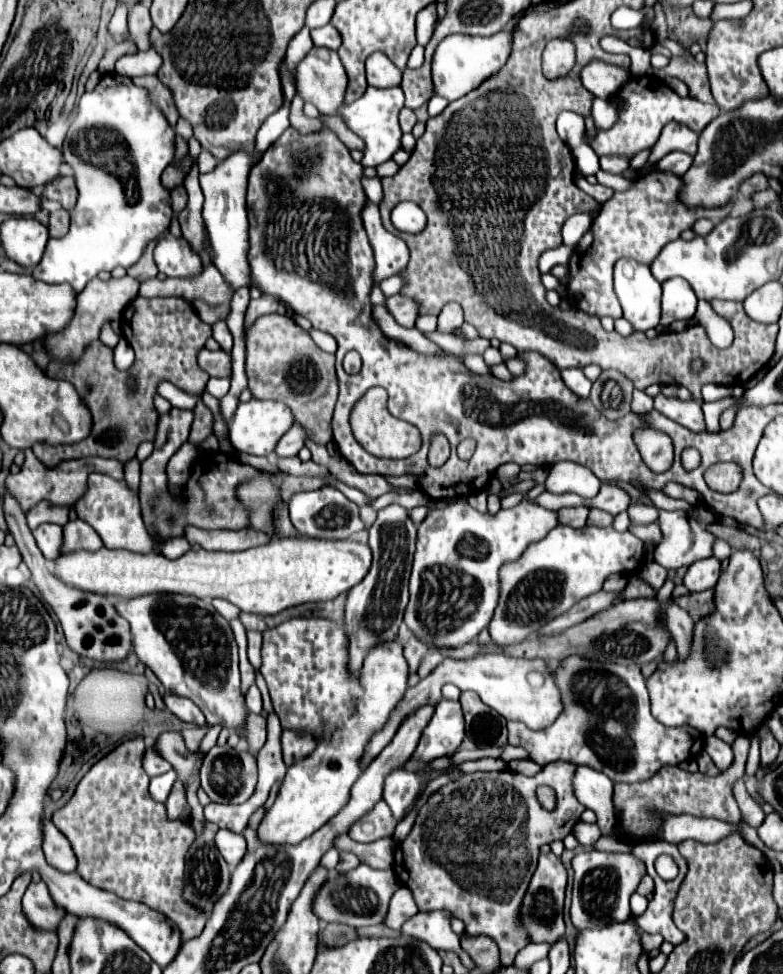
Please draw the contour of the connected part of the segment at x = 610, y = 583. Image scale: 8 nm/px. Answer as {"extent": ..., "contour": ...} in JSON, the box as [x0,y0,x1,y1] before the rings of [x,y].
{"extent":[603,573,627,591],"contour":[[[615,573],[615,575],[607,577],[607,581],[603,583],[603,589],[605,589],[605,591],[619,591],[619,589],[623,589],[625,585],[627,585],[627,579],[625,579],[625,575],[621,575],[621,573]]]}

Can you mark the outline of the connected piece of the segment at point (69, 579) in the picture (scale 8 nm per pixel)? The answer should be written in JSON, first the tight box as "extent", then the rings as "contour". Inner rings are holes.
{"extent":[55,537,371,615],"contour":[[[283,537],[267,545],[259,545],[235,553],[205,551],[205,549],[187,551],[183,557],[173,561],[157,553],[141,555],[133,551],[111,551],[105,547],[99,551],[75,551],[75,553],[65,553],[57,559],[55,577],[81,591],[105,593],[109,597],[131,599],[147,593],[185,593],[185,595],[195,595],[199,599],[221,597],[231,601],[245,613],[275,615],[287,607],[295,607],[309,601],[327,601],[341,595],[343,591],[349,591],[367,575],[369,567],[371,567],[371,549],[367,543],[357,543],[351,539],[325,541],[325,539],[309,539],[309,537]]]}

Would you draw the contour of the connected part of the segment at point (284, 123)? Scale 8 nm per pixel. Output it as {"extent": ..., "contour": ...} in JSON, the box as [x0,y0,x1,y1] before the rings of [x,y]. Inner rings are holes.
{"extent":[255,100,291,153],"contour":[[[284,100],[279,111],[273,113],[273,115],[263,123],[263,127],[261,127],[259,133],[257,133],[257,147],[255,147],[255,153],[267,151],[269,145],[290,126],[290,107],[291,101]]]}

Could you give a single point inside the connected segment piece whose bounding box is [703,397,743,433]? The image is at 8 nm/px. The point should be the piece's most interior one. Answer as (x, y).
(712, 410)

